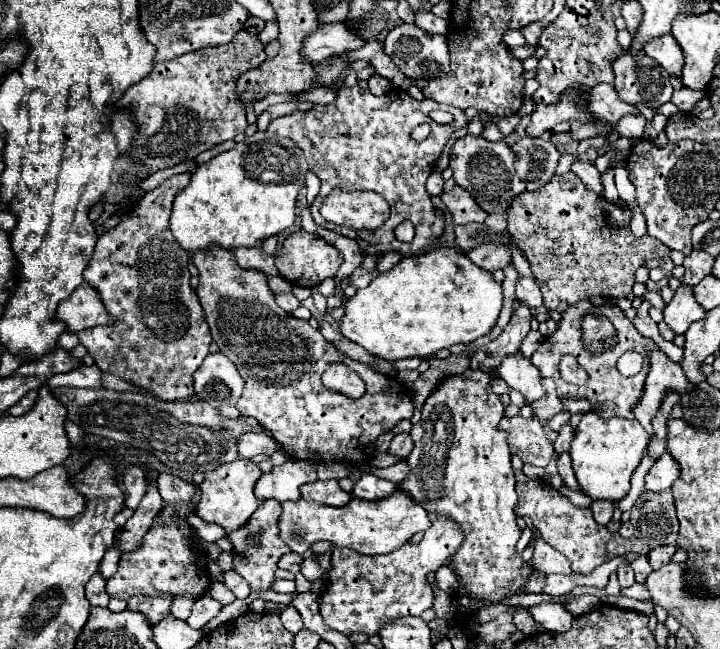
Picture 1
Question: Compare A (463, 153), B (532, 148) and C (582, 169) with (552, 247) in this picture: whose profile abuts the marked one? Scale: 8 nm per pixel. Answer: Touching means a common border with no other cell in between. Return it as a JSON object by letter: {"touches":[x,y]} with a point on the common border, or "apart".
{"A":{"touches":[512,200]},"B":{"touches":[542,186]},"C":{"touches":[585,185]}}

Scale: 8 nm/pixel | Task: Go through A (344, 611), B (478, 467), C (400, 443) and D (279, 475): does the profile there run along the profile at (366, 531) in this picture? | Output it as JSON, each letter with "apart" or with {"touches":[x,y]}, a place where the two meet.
{"A":{"touches":[369,555]},"B":{"touches":[414,500]},"C":"apart","D":{"touches":[291,500]}}

